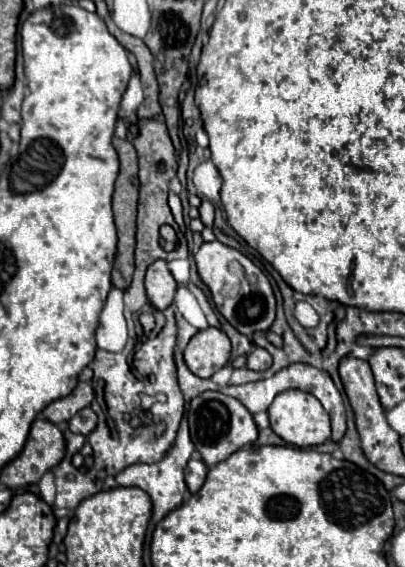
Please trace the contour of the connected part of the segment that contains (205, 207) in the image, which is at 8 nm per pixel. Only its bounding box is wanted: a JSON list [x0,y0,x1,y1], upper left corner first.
[199,199,213,227]

